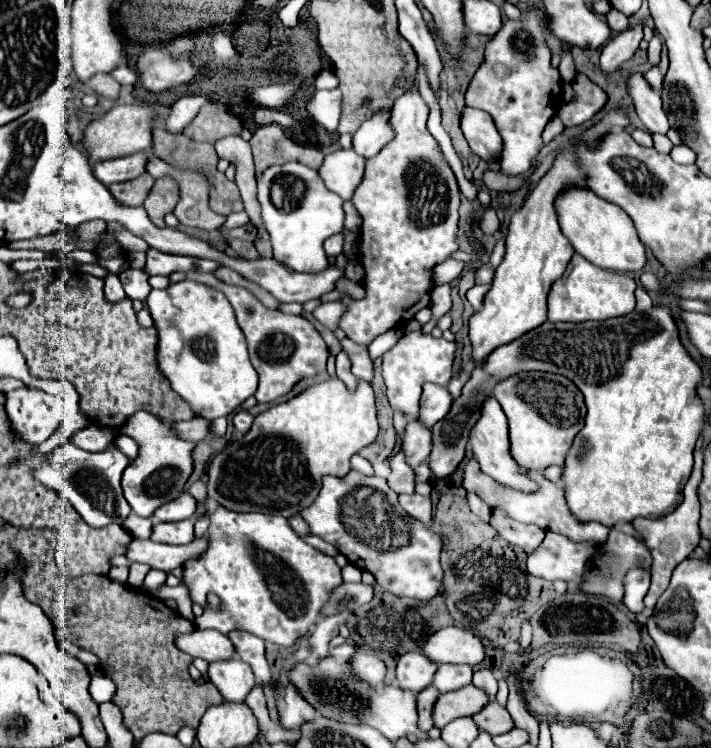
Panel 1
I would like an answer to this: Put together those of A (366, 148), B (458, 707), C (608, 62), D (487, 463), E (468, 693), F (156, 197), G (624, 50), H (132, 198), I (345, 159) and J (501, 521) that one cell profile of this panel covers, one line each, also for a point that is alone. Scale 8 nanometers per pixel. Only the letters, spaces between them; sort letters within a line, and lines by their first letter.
A
B E
C G
D
F
H
I
J

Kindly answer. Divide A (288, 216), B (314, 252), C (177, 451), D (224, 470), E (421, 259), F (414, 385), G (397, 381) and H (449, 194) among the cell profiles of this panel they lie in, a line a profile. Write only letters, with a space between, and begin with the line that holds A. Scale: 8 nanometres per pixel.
A B
C
D
E H
F G

